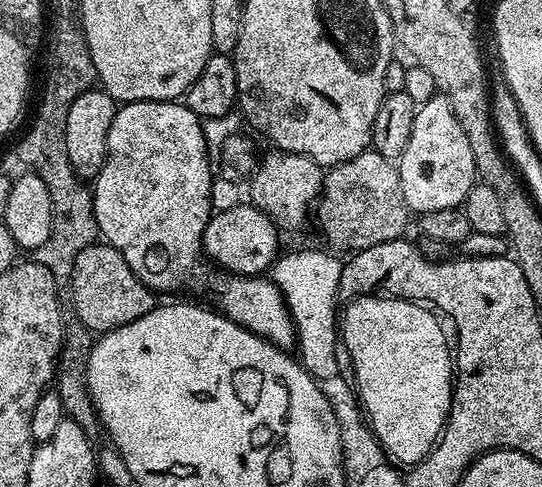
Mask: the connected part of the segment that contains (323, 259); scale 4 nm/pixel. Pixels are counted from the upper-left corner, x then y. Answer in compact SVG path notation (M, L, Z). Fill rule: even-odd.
M296 249L276 258L270 270L270 279L282 291L286 307L296 328L298 360L311 377L327 383L342 373L336 358L338 352L338 307L340 280L344 266L335 252L324 249Z

